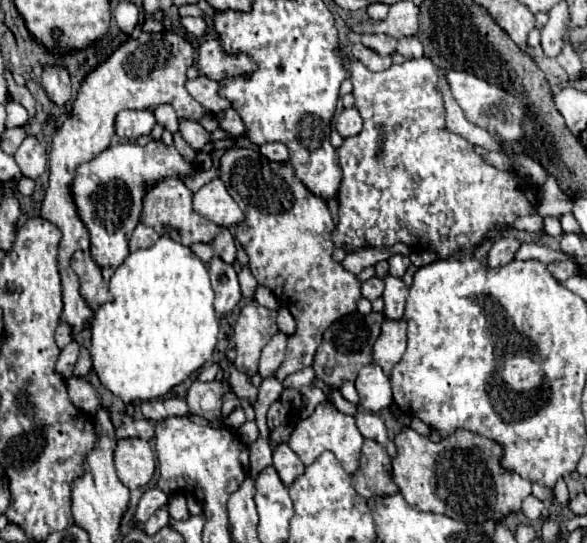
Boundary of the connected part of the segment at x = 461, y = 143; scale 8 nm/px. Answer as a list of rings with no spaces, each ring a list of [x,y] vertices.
[[[429,58],[405,60],[403,64],[391,64],[383,72],[367,70],[367,66],[363,66],[363,62],[351,62],[349,72],[351,72],[351,82],[353,82],[355,108],[361,112],[361,118],[363,118],[363,130],[357,136],[345,138],[337,150],[337,158],[339,158],[339,164],[343,170],[343,184],[341,184],[339,196],[337,196],[337,200],[339,200],[339,224],[333,232],[335,246],[345,246],[349,252],[355,252],[355,250],[361,250],[367,246],[383,246],[383,244],[393,246],[397,242],[405,242],[405,244],[417,248],[417,242],[419,242],[419,246],[423,250],[435,250],[439,254],[439,258],[447,258],[451,254],[459,254],[459,252],[473,252],[489,228],[493,228],[497,224],[511,224],[519,216],[529,216],[529,214],[537,212],[537,190],[531,184],[527,184],[515,172],[499,172],[497,168],[489,166],[487,162],[483,162],[481,156],[477,156],[473,152],[473,146],[467,140],[443,130],[445,128],[445,108],[443,108],[443,98],[435,88],[437,66]]]

